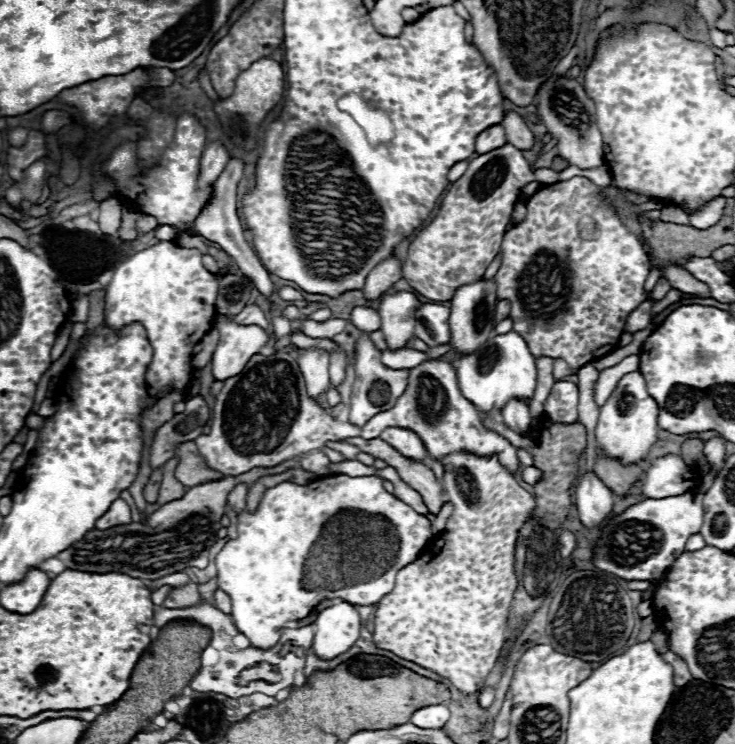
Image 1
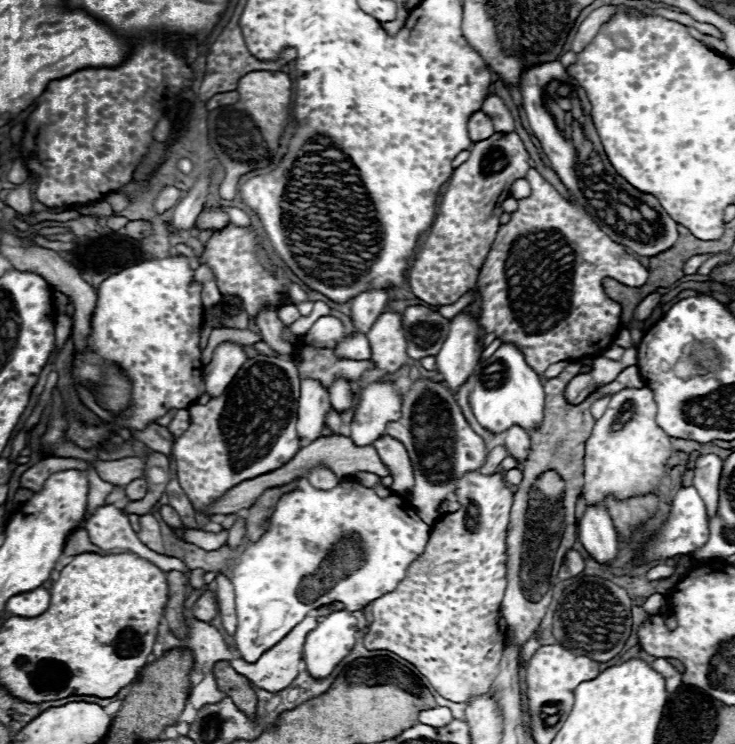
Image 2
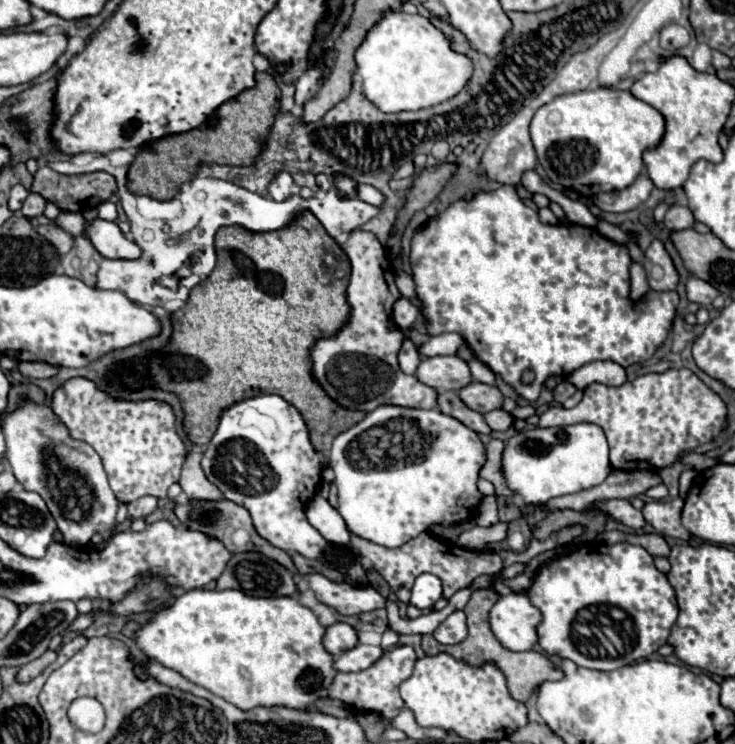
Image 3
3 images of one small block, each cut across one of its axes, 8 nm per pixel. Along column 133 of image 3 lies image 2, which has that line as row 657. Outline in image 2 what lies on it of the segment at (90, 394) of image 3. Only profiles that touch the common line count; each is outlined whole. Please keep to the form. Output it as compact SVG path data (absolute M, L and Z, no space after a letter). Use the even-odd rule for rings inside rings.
M464 474L456 484L460 510L440 516L430 530L426 550L408 566L406 578L396 590L372 602L372 624L364 636L368 650L388 650L416 666L432 688L452 702L466 702L472 694L488 692L498 674L506 632L500 630L500 604L508 586L506 580L506 530L514 494L502 474Z

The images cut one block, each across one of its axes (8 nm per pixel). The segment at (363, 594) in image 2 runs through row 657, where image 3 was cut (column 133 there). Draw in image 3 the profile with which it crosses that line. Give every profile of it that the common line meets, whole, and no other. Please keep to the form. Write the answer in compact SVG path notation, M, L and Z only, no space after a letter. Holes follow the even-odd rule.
M92 220L84 236L90 238L90 242L96 246L96 250L110 260L136 260L142 256L142 248L128 240L122 230L116 226L116 222L106 220Z

